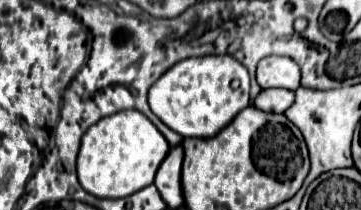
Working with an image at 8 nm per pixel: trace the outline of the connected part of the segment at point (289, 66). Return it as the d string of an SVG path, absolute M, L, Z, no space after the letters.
M269 56L257 64L257 82L263 90L267 88L299 88L299 66L291 58Z

